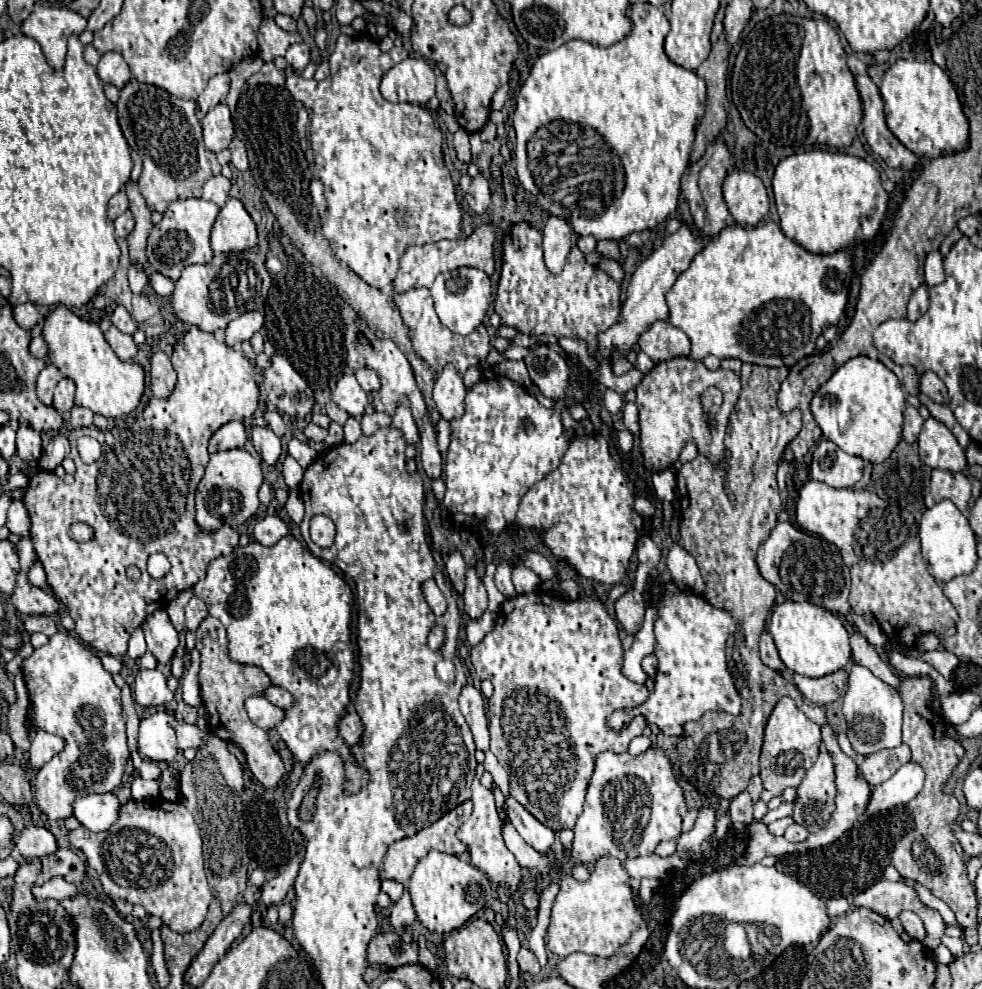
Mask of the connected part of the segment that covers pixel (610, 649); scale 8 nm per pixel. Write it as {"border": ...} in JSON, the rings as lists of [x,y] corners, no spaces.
{"border":[[[534,591],[534,593],[528,593],[528,595],[518,595],[518,597],[512,597],[508,601],[502,603],[500,611],[498,611],[498,619],[494,623],[494,629],[482,639],[480,645],[472,647],[470,651],[470,659],[472,659],[472,665],[476,669],[476,675],[480,681],[488,679],[492,681],[494,685],[494,695],[488,699],[488,729],[490,729],[490,751],[496,755],[496,759],[500,761],[500,765],[506,769],[506,773],[510,775],[510,795],[520,803],[524,805],[536,819],[540,819],[540,823],[548,825],[552,831],[560,831],[560,829],[572,829],[576,819],[580,817],[582,813],[582,805],[584,805],[584,793],[586,793],[586,787],[588,787],[588,781],[590,781],[590,775],[592,775],[592,761],[596,759],[598,753],[602,751],[614,751],[614,753],[624,753],[628,749],[628,743],[642,735],[644,727],[646,727],[646,721],[644,717],[634,717],[632,723],[616,733],[616,731],[610,731],[606,727],[606,717],[616,711],[616,709],[622,709],[622,707],[634,707],[638,703],[642,703],[646,697],[648,697],[648,689],[644,685],[638,685],[638,683],[632,683],[628,681],[622,673],[620,673],[620,663],[622,663],[622,645],[620,645],[620,639],[618,639],[618,629],[616,629],[616,621],[608,615],[608,611],[604,609],[604,605],[600,601],[594,601],[590,597],[582,597],[582,599],[574,599],[574,601],[568,601],[568,599],[562,599],[562,597],[552,597],[550,593],[544,593],[544,591]]]}

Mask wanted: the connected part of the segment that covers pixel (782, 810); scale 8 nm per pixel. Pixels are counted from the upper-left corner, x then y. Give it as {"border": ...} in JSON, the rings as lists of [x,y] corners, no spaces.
{"border":[[[782,803],[778,809],[774,809],[774,811],[770,811],[762,821],[768,825],[768,823],[772,823],[774,819],[780,819],[780,817],[786,817],[786,815],[792,815],[792,809],[794,809],[794,803]]]}

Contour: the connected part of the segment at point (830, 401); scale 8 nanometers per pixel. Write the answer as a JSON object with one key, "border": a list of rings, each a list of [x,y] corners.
{"border":[[[854,357],[846,361],[812,397],[812,415],[822,435],[834,441],[842,451],[858,455],[870,463],[882,463],[890,457],[902,435],[902,413],[906,395],[896,375],[878,359]]]}

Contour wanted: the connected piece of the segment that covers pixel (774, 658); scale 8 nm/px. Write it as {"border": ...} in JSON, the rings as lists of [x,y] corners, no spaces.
{"border":[[[766,631],[760,637],[760,659],[762,659],[764,665],[768,665],[774,671],[784,671],[786,669],[784,663],[782,663],[782,659],[780,659],[780,655],[778,655],[778,649],[774,645],[772,635],[766,633]]]}

